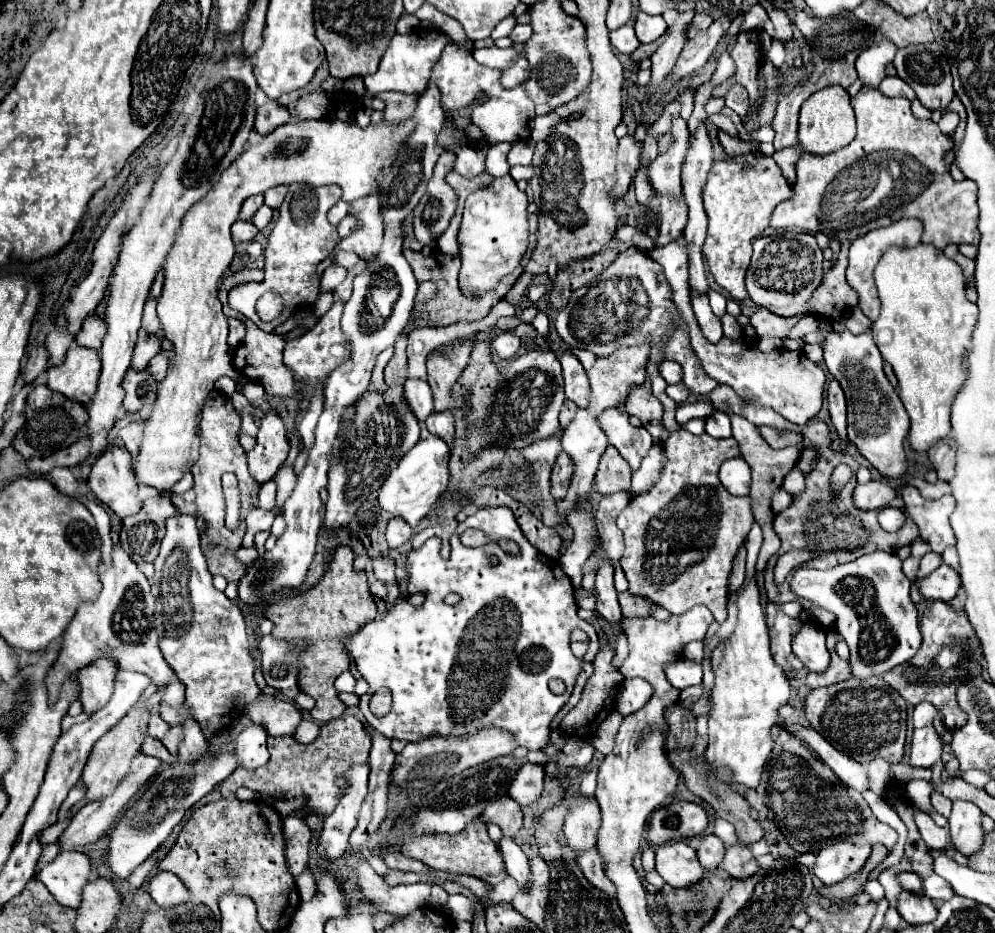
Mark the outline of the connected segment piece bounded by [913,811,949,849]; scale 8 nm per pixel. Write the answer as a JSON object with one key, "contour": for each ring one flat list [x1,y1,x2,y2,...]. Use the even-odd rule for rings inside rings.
{"contour":[[915,811,913,819,915,819,915,823,921,831,921,837,929,849,945,849,947,847,947,843,949,843,949,831,947,829,935,825,935,821,923,811]]}

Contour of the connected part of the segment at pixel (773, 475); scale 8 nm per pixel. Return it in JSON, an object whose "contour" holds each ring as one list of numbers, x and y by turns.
{"contour":[[727,411,729,419,731,419,731,425,733,425,733,437,739,441,739,449,743,449,743,459,749,463,751,467,751,475,753,475,753,481,751,481,751,509,753,509,753,515,755,515,755,521,759,525,767,523,769,517,771,517,771,495,775,489,781,487,781,481,783,477,797,465,797,459,803,451,803,447,787,447,787,449,771,449,769,443,761,437,759,433,759,427,753,425,751,421,747,421,743,415,735,415,733,411]]}

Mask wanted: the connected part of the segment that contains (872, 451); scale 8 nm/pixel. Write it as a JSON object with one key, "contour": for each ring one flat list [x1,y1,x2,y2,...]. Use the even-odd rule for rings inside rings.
{"contour":[[831,331,825,335,823,351,827,369,841,383,847,395,847,437,869,459,869,463,879,469,881,475,885,477,903,475,907,471,903,443,909,433,909,415,897,391,883,373,883,359,871,335]]}

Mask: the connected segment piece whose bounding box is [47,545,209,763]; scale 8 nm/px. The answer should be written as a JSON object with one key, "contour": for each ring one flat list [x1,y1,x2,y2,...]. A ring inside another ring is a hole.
{"contour":[[121,545,113,547,111,565,101,567,101,569,103,571,99,571,99,581,103,587,101,587,99,597,95,601,85,601,79,605,71,625,67,627,67,631,63,635,61,655,47,675,49,695,51,695,51,699,57,699,63,679,67,679,69,675,83,669,85,663,91,663,103,655,111,655,117,659,121,669,145,673,163,691,161,701,179,711,179,715,183,717,181,725,185,729,185,737,179,743,177,759,191,763,197,757,201,757,203,751,207,751,209,741,203,735,201,725,193,717,191,709,185,705,185,685,177,679,175,671,169,667,169,663,163,659,163,655,159,651,157,635,153,629,155,603,151,597,151,585,149,585,147,577,143,573,139,573,135,561,123,551]]}

